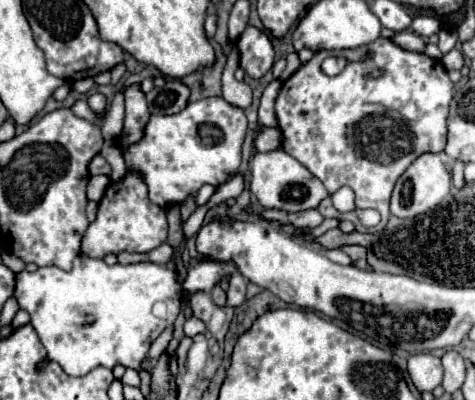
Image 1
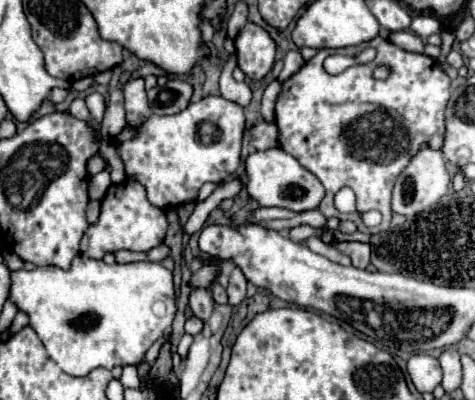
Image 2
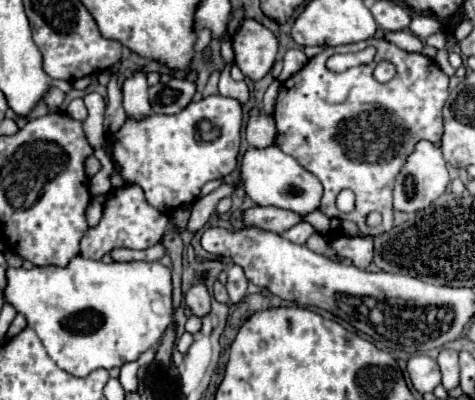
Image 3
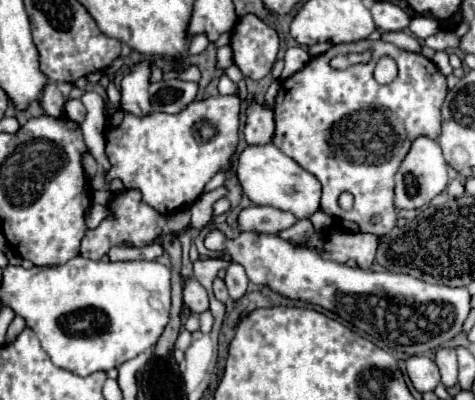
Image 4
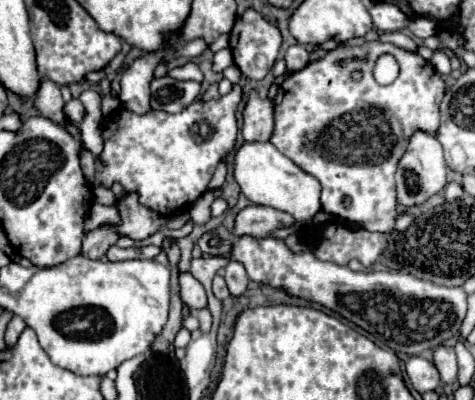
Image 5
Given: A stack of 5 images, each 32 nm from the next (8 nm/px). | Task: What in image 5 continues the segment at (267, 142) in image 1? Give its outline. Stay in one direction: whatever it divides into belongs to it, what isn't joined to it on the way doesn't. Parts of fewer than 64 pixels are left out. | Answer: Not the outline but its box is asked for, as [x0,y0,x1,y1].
[242,90,274,142]

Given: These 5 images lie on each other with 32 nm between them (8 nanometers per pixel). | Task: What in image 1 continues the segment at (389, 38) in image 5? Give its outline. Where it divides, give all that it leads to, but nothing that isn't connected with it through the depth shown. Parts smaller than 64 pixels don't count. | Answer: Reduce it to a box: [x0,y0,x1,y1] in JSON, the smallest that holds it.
[394,30,424,52]

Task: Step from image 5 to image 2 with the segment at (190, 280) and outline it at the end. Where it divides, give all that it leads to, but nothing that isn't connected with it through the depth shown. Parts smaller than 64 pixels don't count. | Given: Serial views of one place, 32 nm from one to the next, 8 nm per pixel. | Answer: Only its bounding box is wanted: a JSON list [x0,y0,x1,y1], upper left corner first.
[188,288,212,320]

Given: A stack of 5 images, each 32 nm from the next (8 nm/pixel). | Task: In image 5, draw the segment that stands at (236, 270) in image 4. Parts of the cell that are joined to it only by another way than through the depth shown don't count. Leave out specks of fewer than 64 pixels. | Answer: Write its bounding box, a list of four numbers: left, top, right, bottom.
[224,258,250,296]

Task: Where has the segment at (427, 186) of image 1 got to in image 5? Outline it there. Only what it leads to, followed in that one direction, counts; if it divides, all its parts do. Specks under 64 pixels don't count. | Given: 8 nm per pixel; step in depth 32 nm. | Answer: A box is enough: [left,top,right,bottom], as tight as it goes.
[396,130,446,208]

